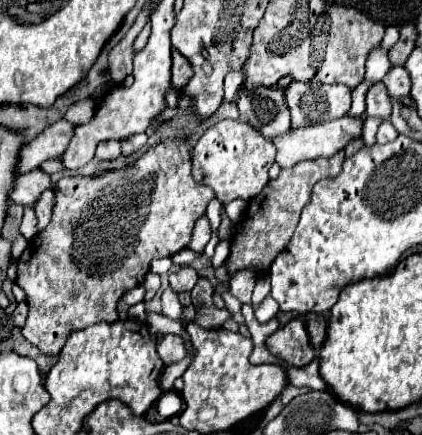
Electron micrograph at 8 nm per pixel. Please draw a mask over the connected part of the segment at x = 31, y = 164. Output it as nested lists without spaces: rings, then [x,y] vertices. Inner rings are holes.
[[[58,119],[50,127],[46,127],[42,133],[38,133],[34,139],[22,145],[22,151],[18,151],[18,165],[16,173],[28,173],[36,169],[46,159],[56,159],[64,153],[66,145],[70,143],[70,135],[74,131],[74,125],[66,119]]]

